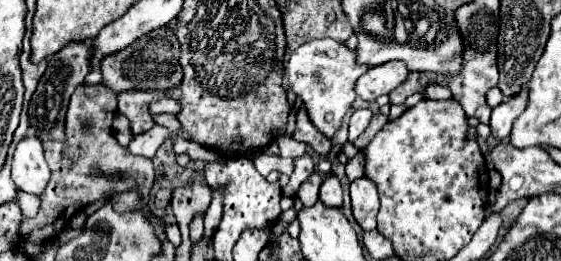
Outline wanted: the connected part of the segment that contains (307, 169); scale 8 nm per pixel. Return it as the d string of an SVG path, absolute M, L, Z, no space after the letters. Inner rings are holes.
M303 154L301 158L295 158L295 172L291 174L287 186L283 188L283 194L285 194L285 196L295 196L297 190L299 190L299 186L301 186L313 172L315 172L315 164L313 164L313 160L311 160L309 154Z

